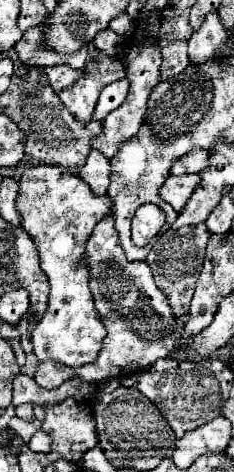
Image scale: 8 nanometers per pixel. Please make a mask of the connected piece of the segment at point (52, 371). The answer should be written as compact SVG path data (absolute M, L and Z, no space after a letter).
M105 217L99 225L95 225L91 237L87 239L87 265L91 267L89 287L95 297L95 307L107 329L103 349L95 363L77 369L51 361L39 363L35 381L45 389L55 389L67 379L75 377L81 377L83 381L101 381L105 377L123 377L129 373L137 373L151 367L157 359L173 355L177 351L175 339L181 335L183 325L177 323L165 295L157 289L149 265L145 261L129 263L125 259L113 225L113 217Z

